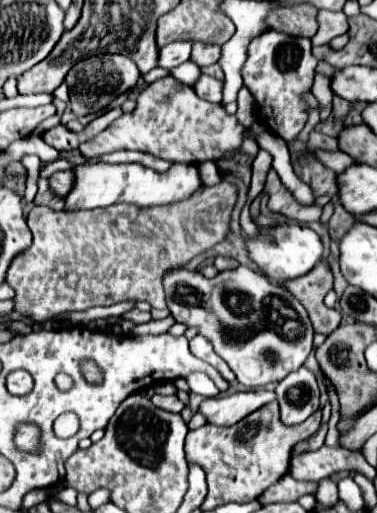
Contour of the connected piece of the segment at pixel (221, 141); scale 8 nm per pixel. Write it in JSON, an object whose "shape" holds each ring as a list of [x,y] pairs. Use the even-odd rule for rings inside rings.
{"shape":[[[167,75],[147,85],[139,93],[137,105],[131,113],[123,113],[97,137],[81,143],[79,151],[85,157],[101,157],[105,153],[133,149],[173,163],[201,163],[217,161],[225,151],[239,149],[243,143],[243,131],[245,129],[239,125],[235,115],[229,115],[221,105],[199,99],[193,87]]]}

